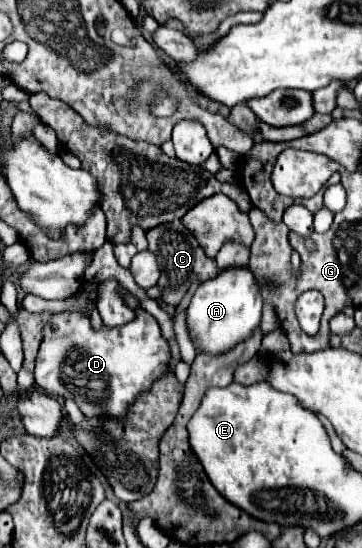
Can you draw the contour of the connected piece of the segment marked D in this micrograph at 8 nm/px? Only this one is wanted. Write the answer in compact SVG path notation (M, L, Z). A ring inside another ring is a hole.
M133 308L135 318L123 326L91 328L91 318L81 312L53 314L43 326L43 340L35 362L35 384L49 394L71 398L87 418L125 418L131 402L169 370L171 352L157 320L143 308Z

